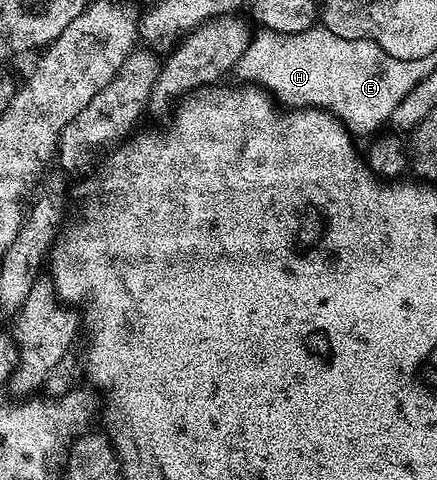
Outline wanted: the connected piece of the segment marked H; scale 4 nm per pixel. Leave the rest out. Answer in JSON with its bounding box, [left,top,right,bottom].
[236,30,350,123]

